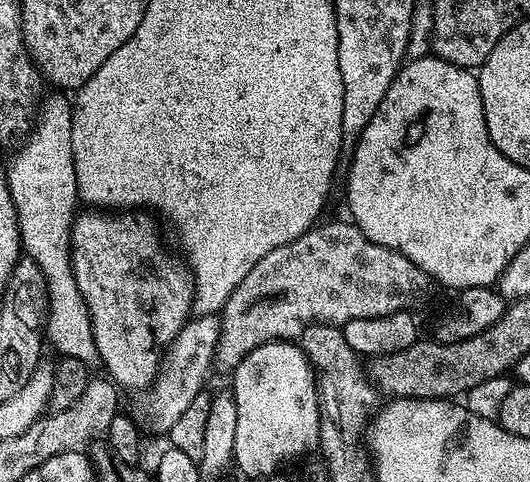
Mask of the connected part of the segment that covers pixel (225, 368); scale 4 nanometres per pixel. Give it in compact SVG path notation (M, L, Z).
M347 220L344 221L332 221L329 225L324 225L325 223L317 224L305 231L298 239L286 243L286 247L274 247L274 251L270 251L270 255L262 255L262 259L258 259L258 263L254 263L254 267L250 267L250 275L246 275L246 279L242 279L242 283L238 283L238 287L234 287L230 299L225 303L222 310L220 338L216 344L216 359L214 362L215 368L219 372L221 369L224 375L231 374L232 370L238 367L238 363L242 363L242 359L246 359L246 355L250 355L250 351L254 351L254 347L262 347L262 343L270 343L271 341L292 341L299 338L300 333L308 325L319 323L321 325L343 327L346 323L350 323L350 319L372 319L374 315L390 315L391 313L412 311L415 310L415 305L420 305L427 299L430 278L413 261L406 259L406 255L402 255L398 251L390 251L390 247L382 247L378 243L374 243L357 225L353 225Z

